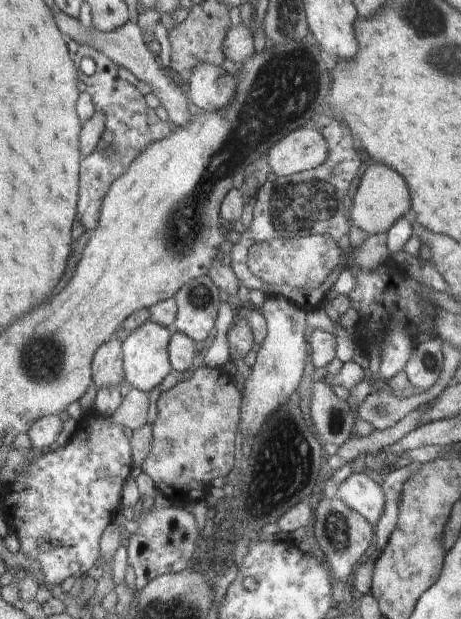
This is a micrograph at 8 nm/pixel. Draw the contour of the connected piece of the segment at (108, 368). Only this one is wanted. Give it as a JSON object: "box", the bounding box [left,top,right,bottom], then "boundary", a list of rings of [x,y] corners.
{"box":[92,336,126,388],"boundary":[[[114,336],[101,345],[94,354],[92,361],[92,379],[97,388],[126,388],[122,341]]]}

